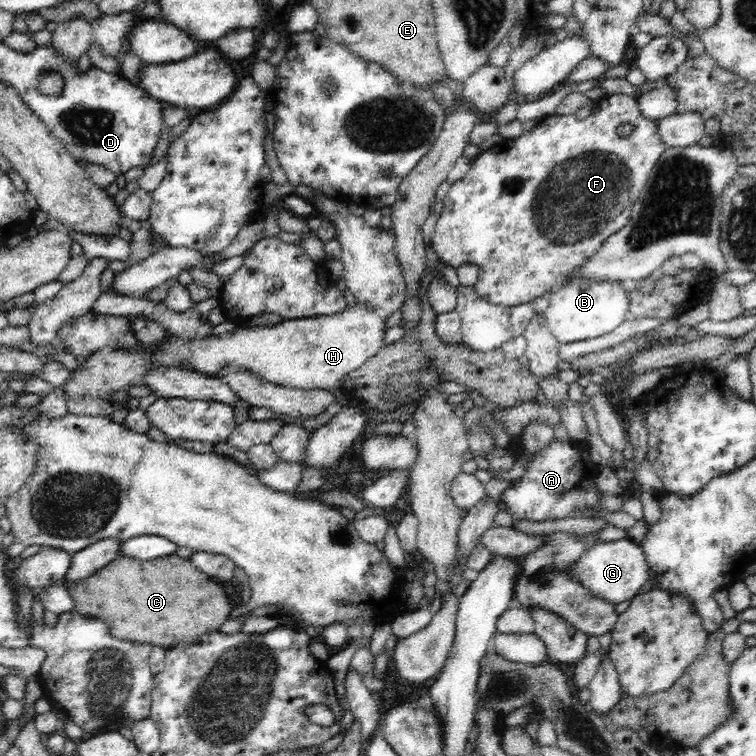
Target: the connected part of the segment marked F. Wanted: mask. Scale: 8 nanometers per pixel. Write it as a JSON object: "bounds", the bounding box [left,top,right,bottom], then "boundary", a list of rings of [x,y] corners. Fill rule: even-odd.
{"bounds":[431,94,667,306],"boundary":[[[612,94],[604,96],[596,102],[593,111],[584,119],[576,118],[575,114],[558,116],[556,114],[539,120],[537,125],[529,131],[522,131],[515,139],[504,139],[500,144],[492,145],[488,150],[480,152],[471,162],[469,172],[463,178],[450,185],[447,195],[443,198],[444,205],[436,223],[431,242],[434,250],[439,256],[439,262],[444,262],[456,268],[464,263],[476,264],[479,275],[475,289],[487,302],[499,306],[519,306],[520,304],[532,303],[536,298],[547,296],[552,288],[560,286],[578,266],[582,266],[598,248],[610,238],[614,232],[618,232],[622,226],[626,226],[632,212],[632,206],[636,196],[640,194],[654,166],[662,157],[667,147],[658,137],[658,121],[647,119],[637,102],[637,98],[626,96],[626,94]],[[630,123],[634,125],[634,132],[628,138],[622,138],[617,131],[621,124]]]}

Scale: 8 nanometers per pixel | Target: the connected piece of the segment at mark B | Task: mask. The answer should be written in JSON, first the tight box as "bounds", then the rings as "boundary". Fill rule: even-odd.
{"bounds":[543,279,629,343],"boundary":[[[574,279],[567,285],[558,288],[548,296],[550,305],[543,312],[547,327],[559,343],[580,342],[589,338],[598,338],[618,328],[629,316],[629,293],[622,287],[622,282],[616,280],[600,279]]]}

